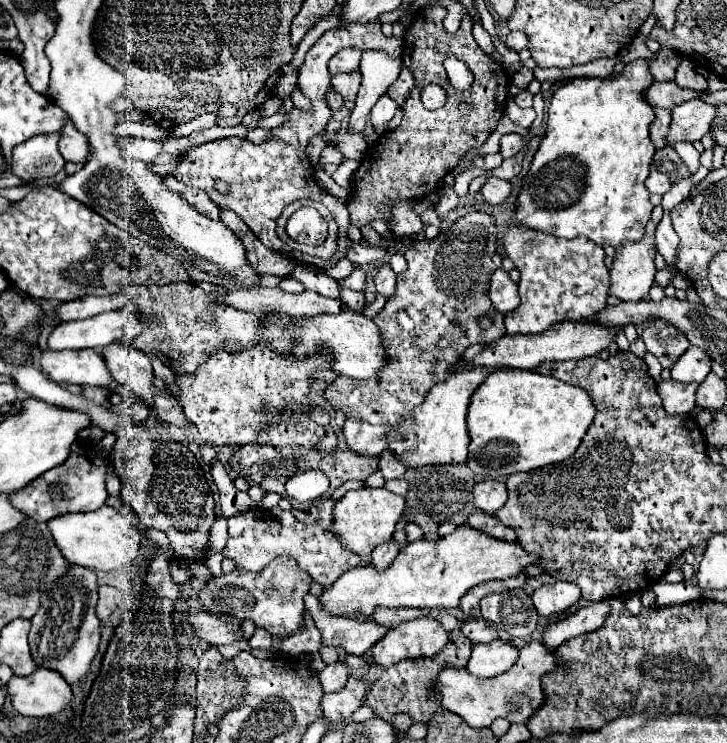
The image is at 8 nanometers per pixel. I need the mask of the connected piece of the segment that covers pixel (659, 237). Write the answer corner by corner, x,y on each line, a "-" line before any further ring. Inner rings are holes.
663,215
661,223
657,225
657,231
655,231
655,247
665,257
667,263
673,263
677,245
679,245
679,237
677,237
675,229
671,227
670,216

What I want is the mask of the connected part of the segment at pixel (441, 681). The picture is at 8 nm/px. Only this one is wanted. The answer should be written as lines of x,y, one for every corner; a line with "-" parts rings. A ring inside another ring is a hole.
533,641
519,651
517,663
505,673
491,679
479,679
469,675
467,669
445,669
445,673
441,673
441,677
437,679
437,689
441,691
441,705
461,715
469,723
469,727
491,727
497,717
505,717
511,723
527,723
531,715
545,703
541,679
553,669
555,653
549,651
543,643

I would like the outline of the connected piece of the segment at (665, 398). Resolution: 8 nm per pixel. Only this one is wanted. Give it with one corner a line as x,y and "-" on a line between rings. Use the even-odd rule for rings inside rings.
661,381
659,397
667,413
691,413
695,407
695,391
699,383
679,383
679,381

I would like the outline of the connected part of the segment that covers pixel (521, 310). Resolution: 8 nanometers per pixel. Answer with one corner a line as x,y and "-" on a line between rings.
507,225
501,245
505,255
521,273
521,305
513,313
505,315
507,335
541,333
549,325
561,321
595,321
597,313
607,307
609,271
603,263
603,247
595,245
587,237
559,239
521,225

